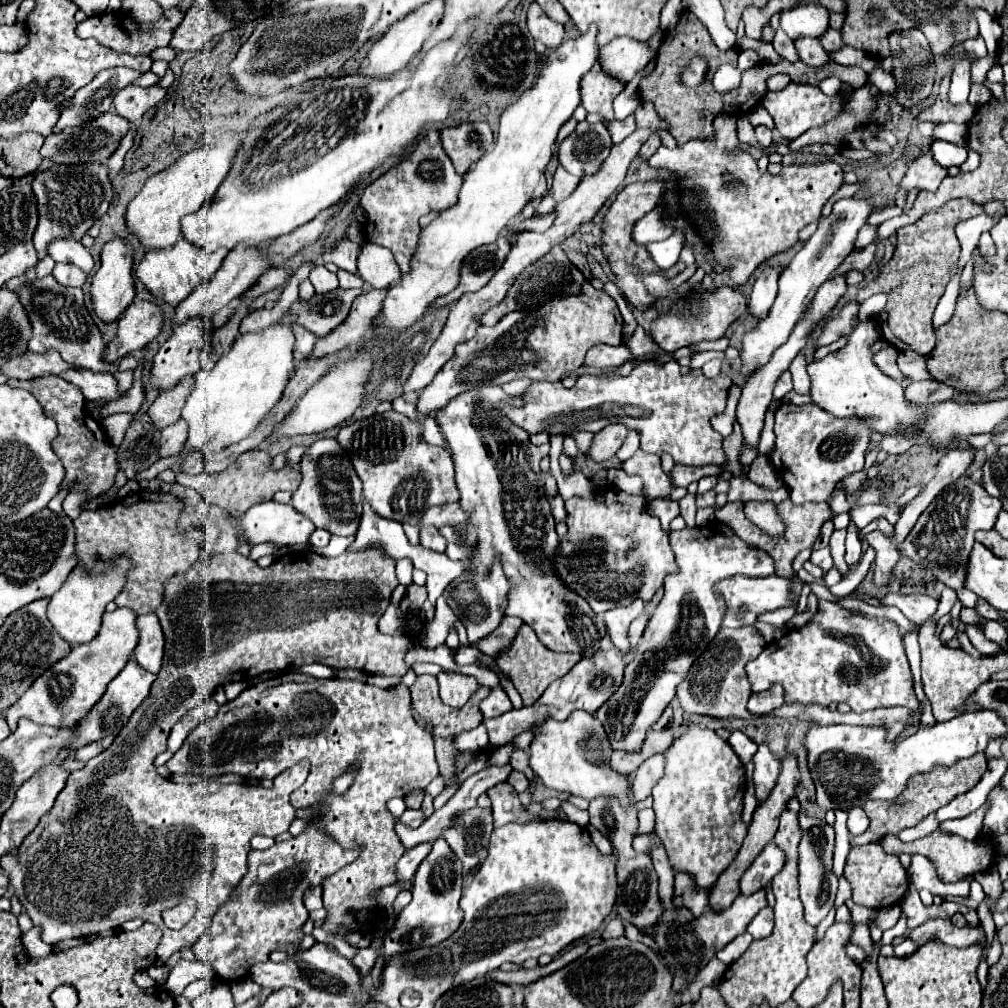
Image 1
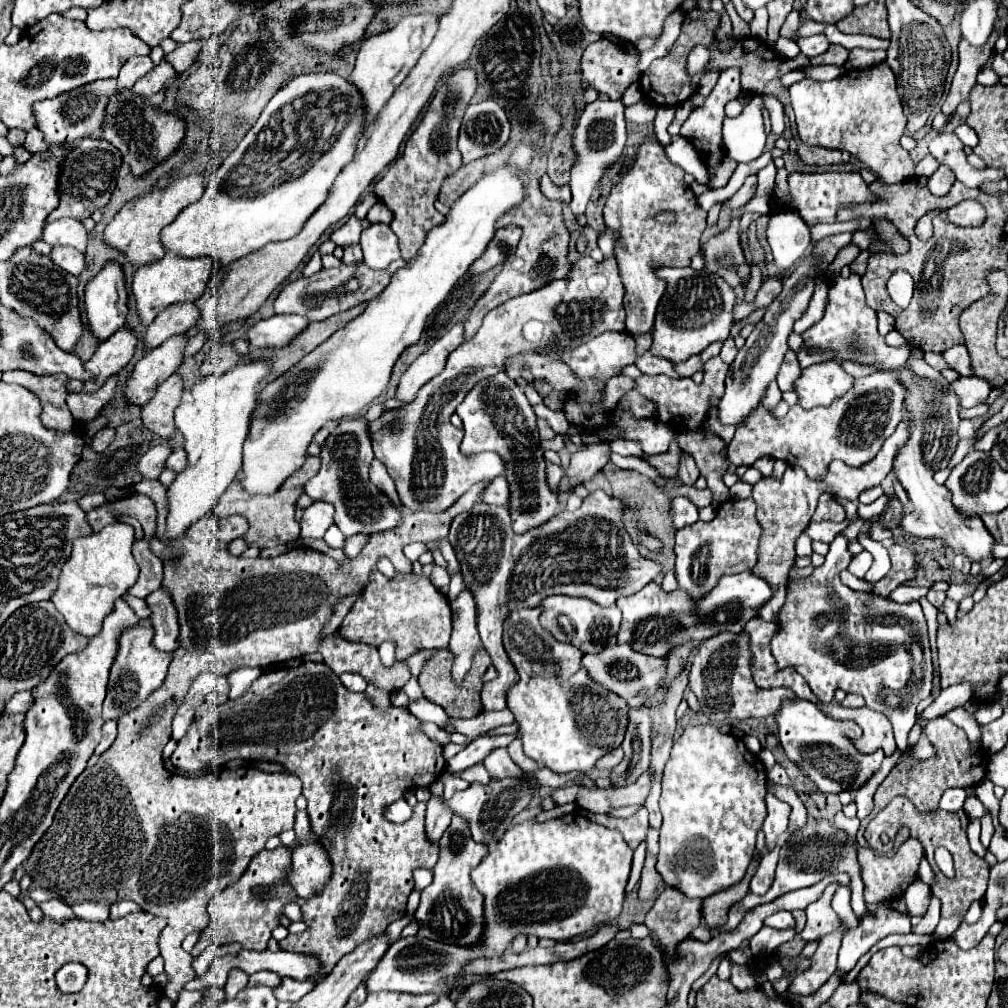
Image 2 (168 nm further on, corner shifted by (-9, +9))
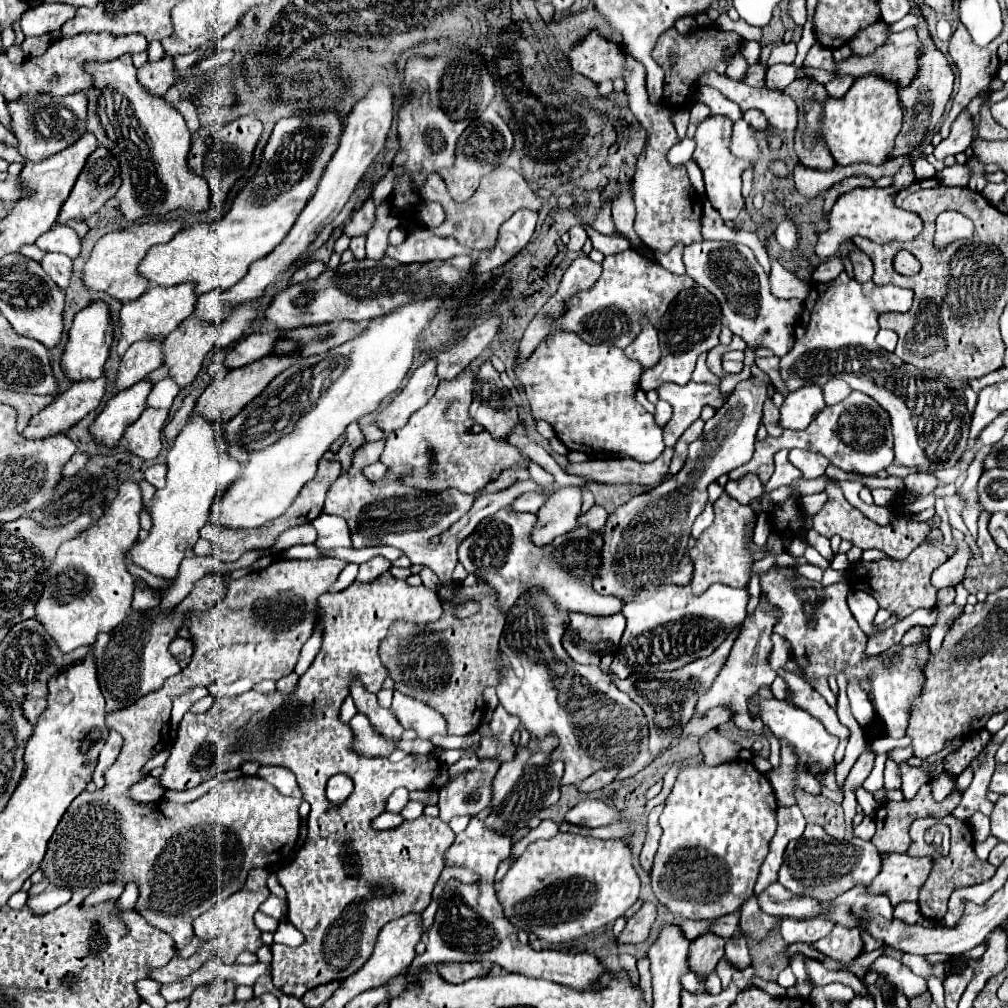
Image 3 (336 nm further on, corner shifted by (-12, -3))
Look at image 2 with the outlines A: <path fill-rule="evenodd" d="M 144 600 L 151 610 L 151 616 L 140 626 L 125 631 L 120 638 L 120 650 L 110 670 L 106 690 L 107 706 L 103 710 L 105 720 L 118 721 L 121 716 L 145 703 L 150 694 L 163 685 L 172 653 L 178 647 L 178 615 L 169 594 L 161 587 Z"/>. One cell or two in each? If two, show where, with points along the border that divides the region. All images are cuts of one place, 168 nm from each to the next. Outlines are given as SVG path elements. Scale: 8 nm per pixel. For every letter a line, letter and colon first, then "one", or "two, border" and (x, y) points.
A: two, border (146, 621), (153, 631), (152, 645), (156, 649), (171, 653)

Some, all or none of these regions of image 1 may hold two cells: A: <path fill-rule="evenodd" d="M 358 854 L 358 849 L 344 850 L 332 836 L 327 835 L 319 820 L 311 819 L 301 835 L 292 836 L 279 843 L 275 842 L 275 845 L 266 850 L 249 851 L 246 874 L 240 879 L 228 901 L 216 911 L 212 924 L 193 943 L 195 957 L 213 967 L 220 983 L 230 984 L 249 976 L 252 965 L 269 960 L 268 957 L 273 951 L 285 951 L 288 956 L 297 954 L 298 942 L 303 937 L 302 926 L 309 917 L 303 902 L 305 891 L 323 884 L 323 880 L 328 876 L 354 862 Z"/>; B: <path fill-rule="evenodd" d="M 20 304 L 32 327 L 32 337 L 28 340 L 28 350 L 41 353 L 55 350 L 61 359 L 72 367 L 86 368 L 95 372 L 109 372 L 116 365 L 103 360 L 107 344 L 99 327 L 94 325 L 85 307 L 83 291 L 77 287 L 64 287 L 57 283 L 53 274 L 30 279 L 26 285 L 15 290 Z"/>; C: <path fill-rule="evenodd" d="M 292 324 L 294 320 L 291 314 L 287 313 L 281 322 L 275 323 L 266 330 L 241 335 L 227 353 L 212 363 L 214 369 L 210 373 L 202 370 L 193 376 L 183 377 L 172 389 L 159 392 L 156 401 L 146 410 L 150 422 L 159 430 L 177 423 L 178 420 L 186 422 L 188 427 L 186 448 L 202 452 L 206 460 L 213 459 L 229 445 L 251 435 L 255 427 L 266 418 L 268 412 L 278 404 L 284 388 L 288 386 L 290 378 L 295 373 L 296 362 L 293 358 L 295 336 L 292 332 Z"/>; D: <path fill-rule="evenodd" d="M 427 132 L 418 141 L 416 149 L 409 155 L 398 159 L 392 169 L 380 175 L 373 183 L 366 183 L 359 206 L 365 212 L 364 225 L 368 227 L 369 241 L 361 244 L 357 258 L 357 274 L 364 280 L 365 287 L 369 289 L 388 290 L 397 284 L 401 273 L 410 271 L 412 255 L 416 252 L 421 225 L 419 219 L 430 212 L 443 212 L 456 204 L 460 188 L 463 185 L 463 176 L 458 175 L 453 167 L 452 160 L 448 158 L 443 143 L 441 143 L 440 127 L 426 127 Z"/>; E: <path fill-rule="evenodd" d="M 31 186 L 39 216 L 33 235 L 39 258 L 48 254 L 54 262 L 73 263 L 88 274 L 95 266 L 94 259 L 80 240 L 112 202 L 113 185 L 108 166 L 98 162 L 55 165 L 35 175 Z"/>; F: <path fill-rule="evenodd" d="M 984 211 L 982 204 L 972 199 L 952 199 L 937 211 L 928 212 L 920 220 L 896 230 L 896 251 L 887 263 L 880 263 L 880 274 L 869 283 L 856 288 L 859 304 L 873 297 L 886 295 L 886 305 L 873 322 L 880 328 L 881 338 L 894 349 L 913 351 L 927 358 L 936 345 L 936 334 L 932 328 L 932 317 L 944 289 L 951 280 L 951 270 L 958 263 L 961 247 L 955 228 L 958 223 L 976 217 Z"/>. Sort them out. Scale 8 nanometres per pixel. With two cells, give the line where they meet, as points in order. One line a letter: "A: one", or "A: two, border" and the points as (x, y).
A: one
B: one
C: two, border (194, 375), (194, 385), (180, 409), (180, 419)
D: two, border (368, 241), (387, 247), (391, 251), (393, 259), (401, 272)
E: two, border (79, 241), (69, 237), (54, 238), (47, 245), (47, 253)
F: one

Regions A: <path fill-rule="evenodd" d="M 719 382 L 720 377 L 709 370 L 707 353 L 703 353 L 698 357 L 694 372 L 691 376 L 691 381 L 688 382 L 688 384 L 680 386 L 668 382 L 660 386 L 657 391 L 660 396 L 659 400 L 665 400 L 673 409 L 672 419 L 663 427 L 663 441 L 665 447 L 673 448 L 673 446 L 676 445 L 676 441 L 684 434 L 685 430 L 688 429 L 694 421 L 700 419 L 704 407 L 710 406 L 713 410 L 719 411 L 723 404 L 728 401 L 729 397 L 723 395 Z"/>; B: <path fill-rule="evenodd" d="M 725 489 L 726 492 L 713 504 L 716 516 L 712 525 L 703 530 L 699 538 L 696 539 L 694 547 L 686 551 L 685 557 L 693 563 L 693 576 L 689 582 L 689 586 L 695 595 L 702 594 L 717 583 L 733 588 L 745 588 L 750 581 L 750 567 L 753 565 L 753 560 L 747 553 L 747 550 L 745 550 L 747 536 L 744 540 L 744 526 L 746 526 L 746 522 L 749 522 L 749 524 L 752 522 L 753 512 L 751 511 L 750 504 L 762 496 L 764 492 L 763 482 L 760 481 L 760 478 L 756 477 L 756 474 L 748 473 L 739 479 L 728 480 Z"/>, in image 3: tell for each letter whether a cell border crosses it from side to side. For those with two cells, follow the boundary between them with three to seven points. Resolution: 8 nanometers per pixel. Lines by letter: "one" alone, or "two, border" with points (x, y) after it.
A: two, border (691, 381), (705, 382), (718, 385)
B: two, border (726, 491), (739, 503), (749, 507)

